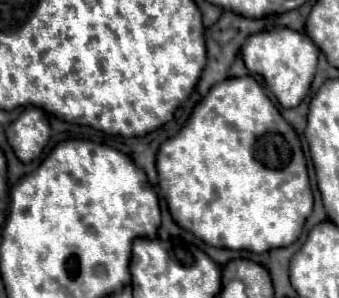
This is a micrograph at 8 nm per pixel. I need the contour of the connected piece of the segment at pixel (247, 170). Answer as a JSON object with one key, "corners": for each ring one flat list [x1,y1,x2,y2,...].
{"corners":[[253,76,227,78,227,80,219,82,219,84,215,84,207,92,207,96,193,108,193,114,191,114,189,122,179,130,179,134,173,136,173,138,169,138,169,140,165,140,161,144,161,148,157,152,157,172,159,172,159,190,167,198,169,212,171,212,173,220,181,228,185,228,187,232,191,232,199,240,203,240,205,244,211,244,211,246,217,246,217,248,229,248,229,250,245,250,247,248,249,252,261,254,261,252,267,252,271,248,289,246,289,244,293,244,301,236,303,224,305,224,307,216,313,210,313,194,311,194,307,166,305,166,305,156,303,156,299,138,297,138,293,126,279,114,279,110,275,108,275,104,265,94,263,86]]}

